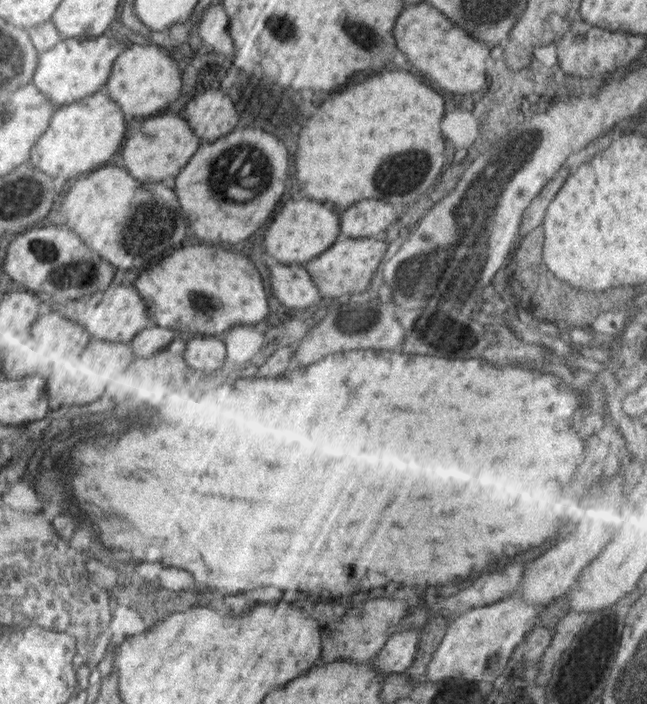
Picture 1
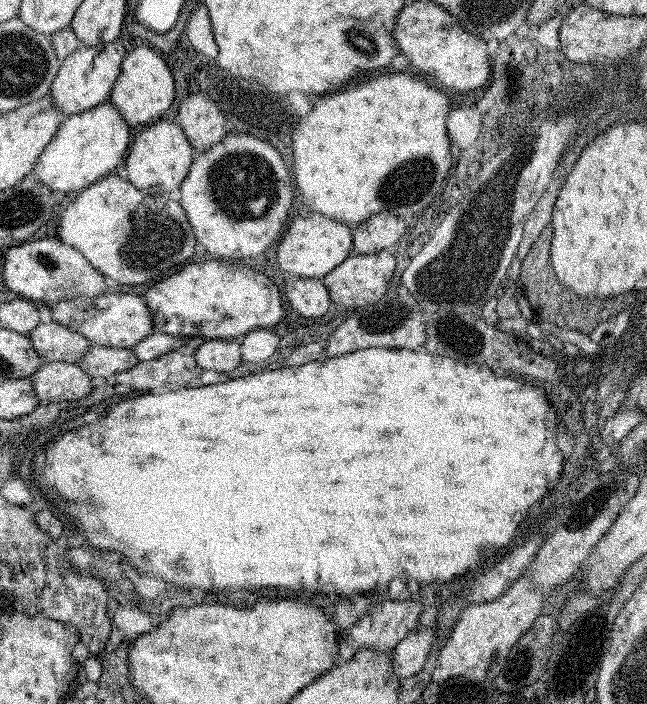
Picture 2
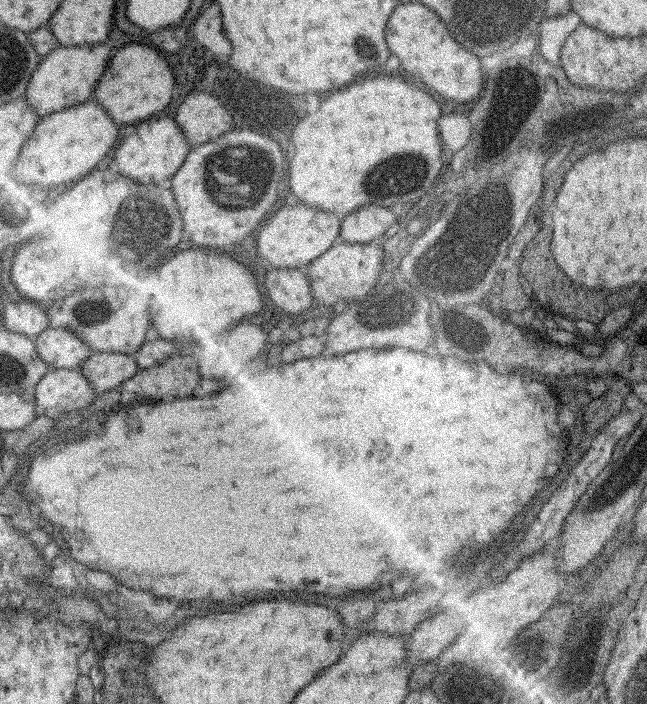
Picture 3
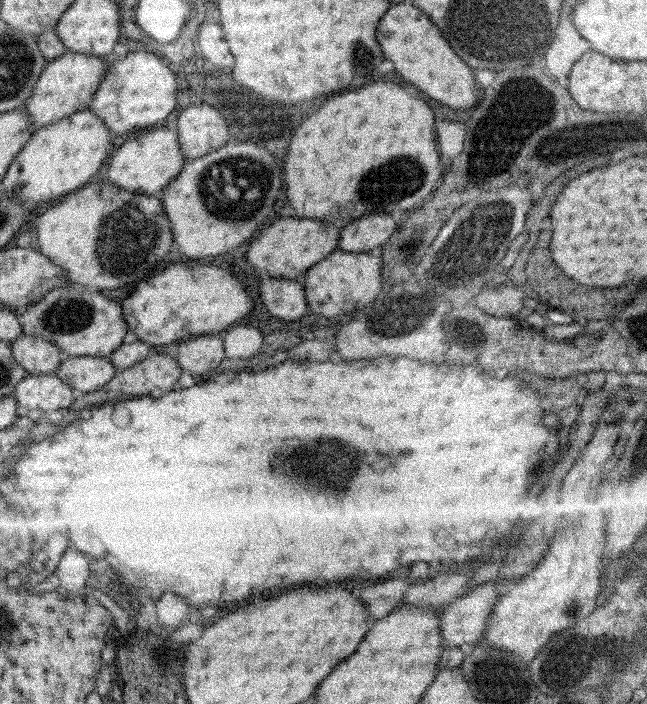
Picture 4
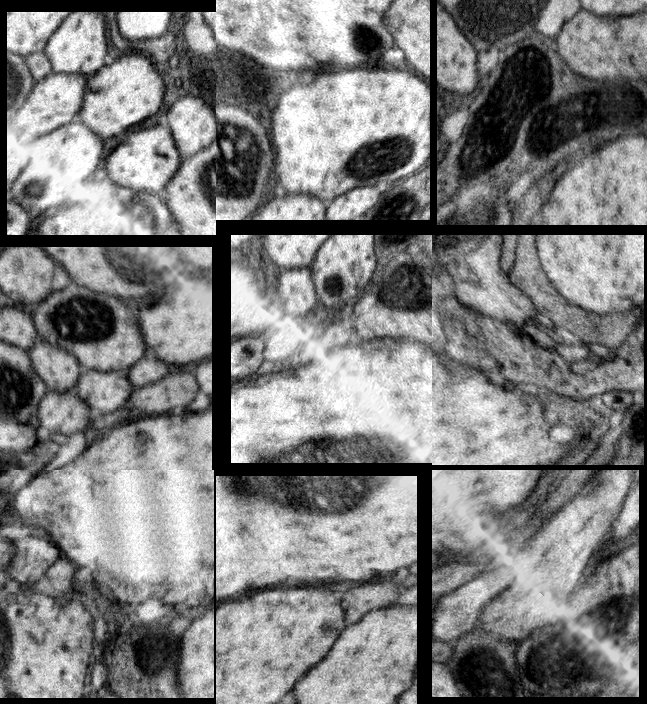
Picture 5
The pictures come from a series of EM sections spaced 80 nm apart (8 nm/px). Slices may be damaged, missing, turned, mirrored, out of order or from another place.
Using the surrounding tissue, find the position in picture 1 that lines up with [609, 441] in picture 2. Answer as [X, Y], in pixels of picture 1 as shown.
[624, 425]

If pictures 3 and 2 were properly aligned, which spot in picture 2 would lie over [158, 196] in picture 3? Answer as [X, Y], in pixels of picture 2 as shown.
[164, 209]

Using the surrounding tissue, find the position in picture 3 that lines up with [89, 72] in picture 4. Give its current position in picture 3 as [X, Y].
[81, 69]

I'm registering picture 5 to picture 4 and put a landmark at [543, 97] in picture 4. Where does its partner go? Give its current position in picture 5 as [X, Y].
[537, 64]

